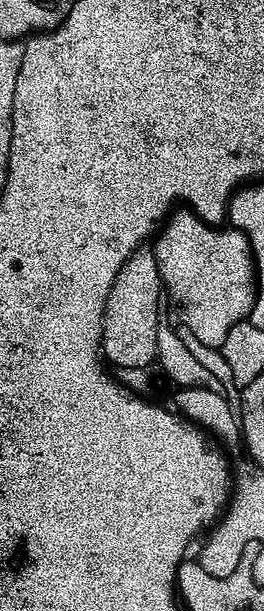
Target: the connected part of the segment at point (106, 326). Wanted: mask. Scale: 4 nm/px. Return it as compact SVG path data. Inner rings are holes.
M139 249L131 256L125 269L123 276L125 288L118 285L110 288L109 298L106 299L103 311L102 326L98 328L97 333L97 359L104 366L129 366L133 361L135 334L137 340L149 338L149 361L161 363L162 357L157 346L157 310L163 310L163 306L158 305L159 300L149 300L149 296L169 296L172 293L153 284L155 283L154 272L154 261L148 251Z

